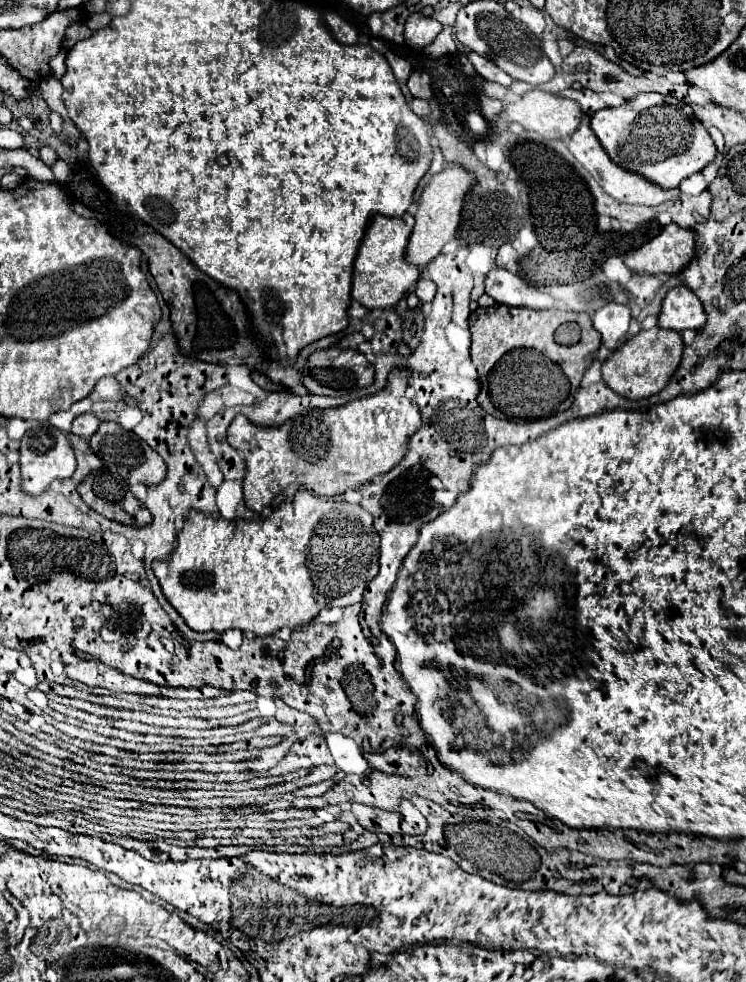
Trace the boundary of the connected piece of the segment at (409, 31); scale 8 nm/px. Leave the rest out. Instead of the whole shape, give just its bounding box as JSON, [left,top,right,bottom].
[403,13,441,49]

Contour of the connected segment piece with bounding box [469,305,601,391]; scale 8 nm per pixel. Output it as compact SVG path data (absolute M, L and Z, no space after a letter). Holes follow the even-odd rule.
M507 305L479 307L477 311L471 313L469 327L471 327L471 337L473 337L471 359L481 375L481 387L483 383L489 383L489 373L503 355L507 355L513 349L537 349L541 355L557 363L561 371L565 371L573 391L577 391L583 373L595 361L597 357L595 353L601 345L601 337L597 335L597 331L593 331L593 325L587 313L569 313L569 311L559 311L559 309L533 311L527 307L507 307ZM567 321L575 321L581 327L581 341L577 343L577 347L563 347L553 339L555 329Z

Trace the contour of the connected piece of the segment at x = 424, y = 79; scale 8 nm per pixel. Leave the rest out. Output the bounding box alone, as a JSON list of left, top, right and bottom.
[407,71,433,99]

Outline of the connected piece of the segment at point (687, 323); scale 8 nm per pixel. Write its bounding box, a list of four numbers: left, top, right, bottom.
[659,285,707,333]

